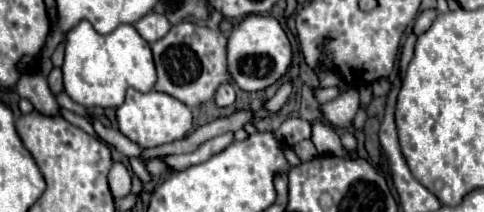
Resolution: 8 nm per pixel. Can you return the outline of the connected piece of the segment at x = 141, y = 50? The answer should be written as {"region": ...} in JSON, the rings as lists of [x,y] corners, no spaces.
{"region":[[[80,20],[66,34],[62,74],[66,94],[86,108],[118,108],[124,104],[128,88],[150,92],[156,82],[150,44],[136,32],[134,26],[120,24],[110,34],[98,34],[88,20]]]}

